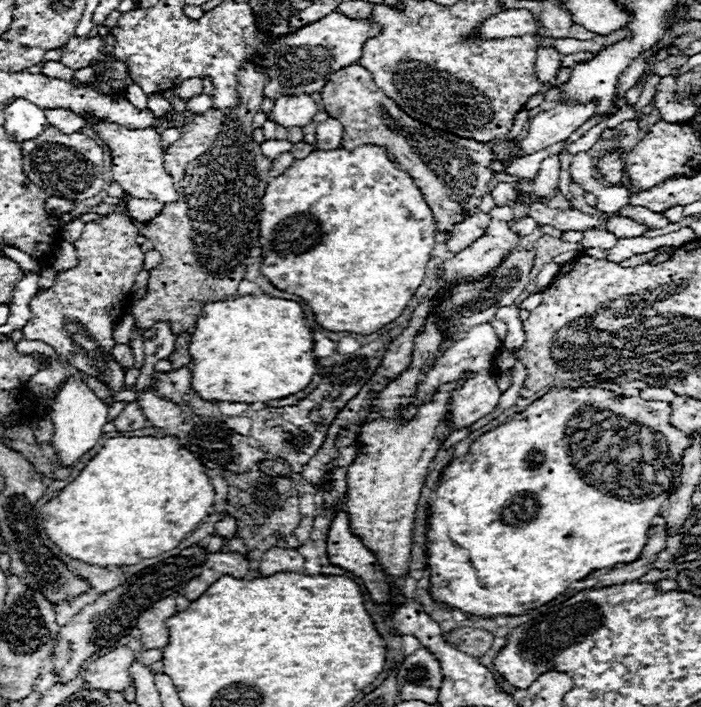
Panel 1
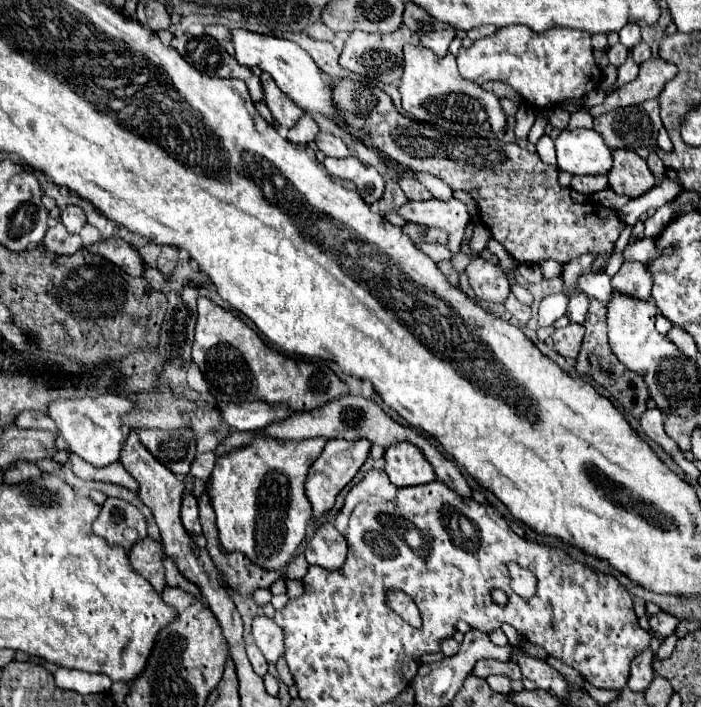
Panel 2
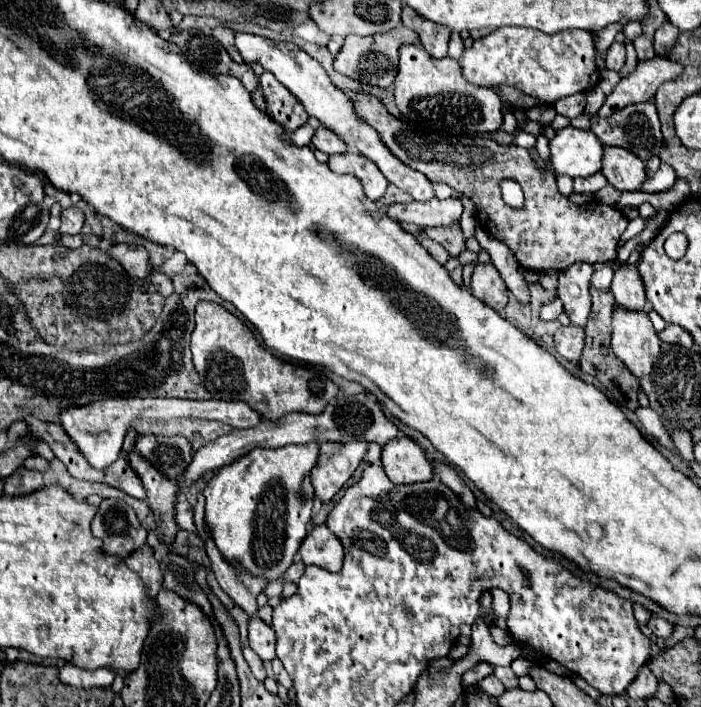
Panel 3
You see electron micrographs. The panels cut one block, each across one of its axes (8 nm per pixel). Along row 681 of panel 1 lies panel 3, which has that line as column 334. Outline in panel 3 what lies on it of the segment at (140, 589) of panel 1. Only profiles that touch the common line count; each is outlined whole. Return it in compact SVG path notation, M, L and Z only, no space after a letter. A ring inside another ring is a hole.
M398 26L386 34L374 34L370 38L350 36L344 40L344 46L340 48L338 56L334 58L334 70L352 80L366 82L366 84L386 90L392 86L396 72L398 72L398 48L402 44L416 44L416 42L418 42L418 36L414 34L414 30L410 30L406 26Z

